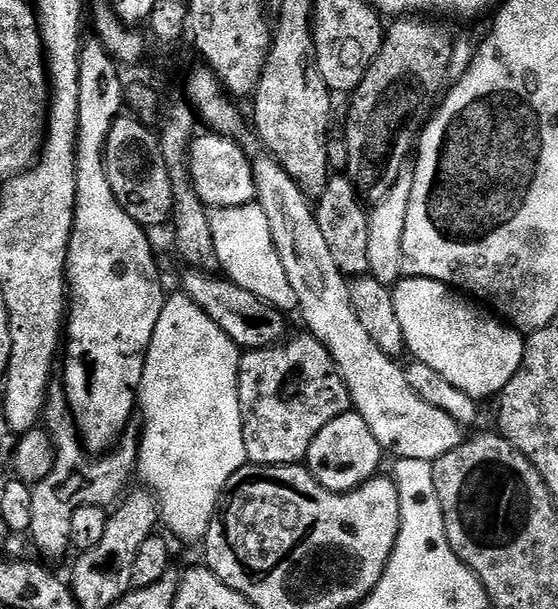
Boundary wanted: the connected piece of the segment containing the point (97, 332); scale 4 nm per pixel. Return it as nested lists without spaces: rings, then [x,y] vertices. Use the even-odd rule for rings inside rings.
[[[88,38],[80,45],[80,85],[78,86],[78,134],[76,135],[76,209],[74,210],[74,222],[72,223],[72,237],[68,243],[68,271],[66,273],[66,288],[70,293],[70,307],[66,312],[66,351],[62,356],[62,368],[64,364],[64,385],[62,391],[72,410],[72,418],[76,422],[76,431],[80,433],[81,441],[89,453],[104,454],[116,447],[118,441],[125,435],[124,427],[128,424],[132,412],[137,411],[137,392],[142,382],[143,366],[147,360],[148,347],[154,330],[158,325],[159,315],[162,314],[163,304],[166,299],[166,291],[160,285],[160,268],[156,265],[156,256],[152,253],[152,244],[148,241],[149,233],[126,210],[122,210],[118,198],[114,198],[114,190],[110,190],[110,178],[106,174],[104,165],[104,151],[106,140],[110,134],[110,128],[114,126],[116,119],[126,108],[126,84],[120,81],[121,69],[118,67],[116,57],[109,54],[104,43],[98,38]]]

